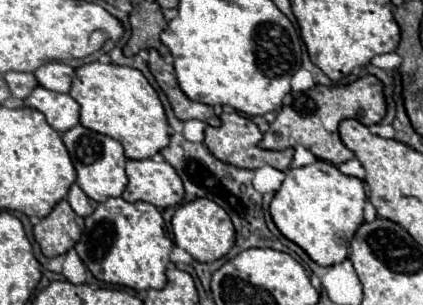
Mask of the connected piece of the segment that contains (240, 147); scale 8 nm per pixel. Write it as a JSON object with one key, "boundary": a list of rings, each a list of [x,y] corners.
{"boundary":[[[223,112],[221,114],[221,126],[219,128],[207,126],[207,130],[205,130],[205,146],[211,150],[211,154],[215,158],[221,158],[223,162],[229,162],[233,166],[247,168],[247,170],[255,170],[255,168],[269,164],[281,172],[287,172],[291,158],[293,158],[293,148],[287,148],[285,152],[263,150],[263,148],[259,148],[261,138],[263,138],[263,134],[257,128],[257,124],[253,124],[249,118],[245,118],[239,112]]]}

